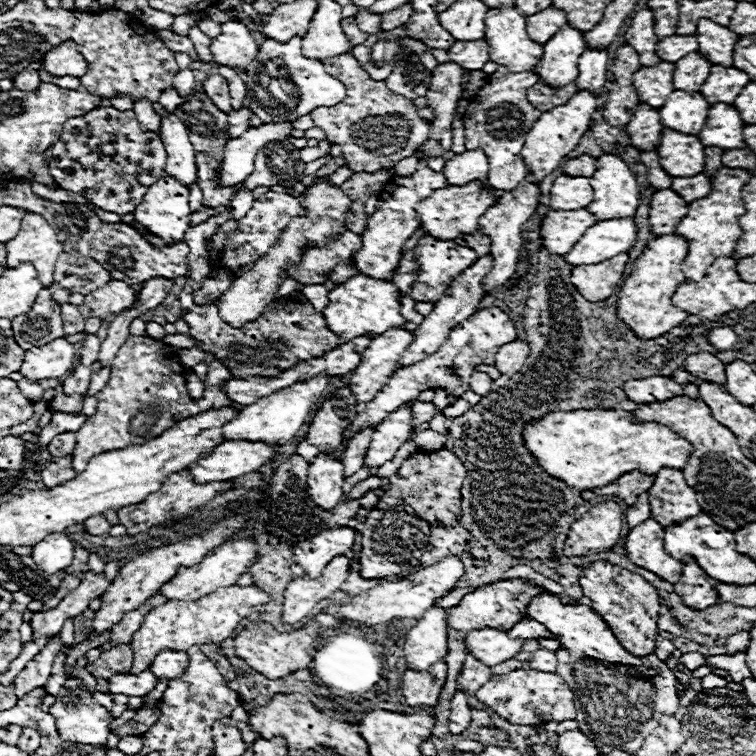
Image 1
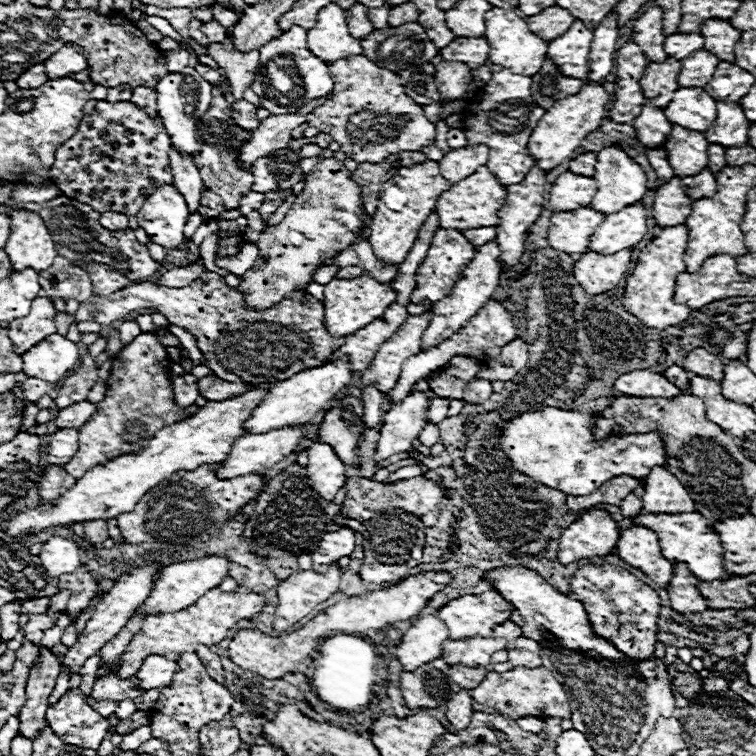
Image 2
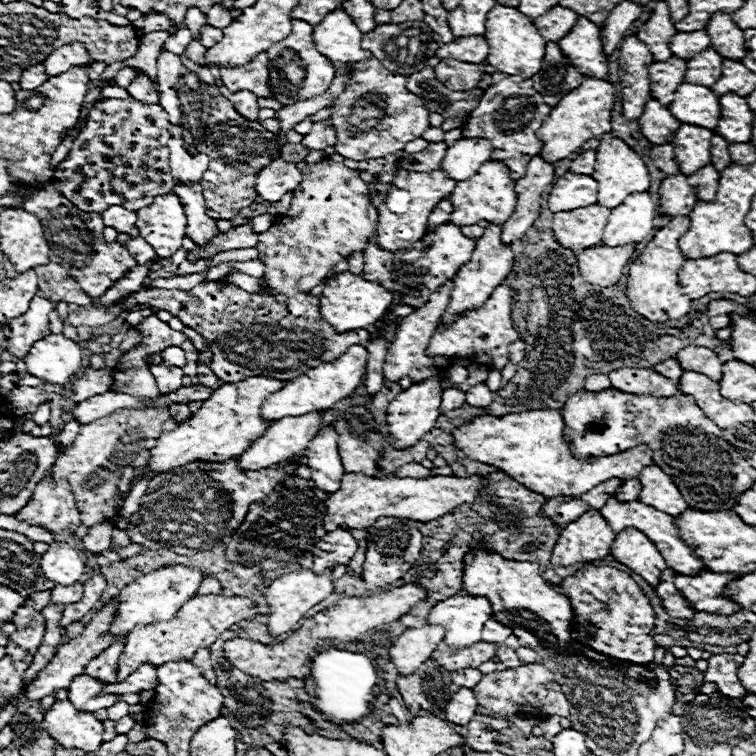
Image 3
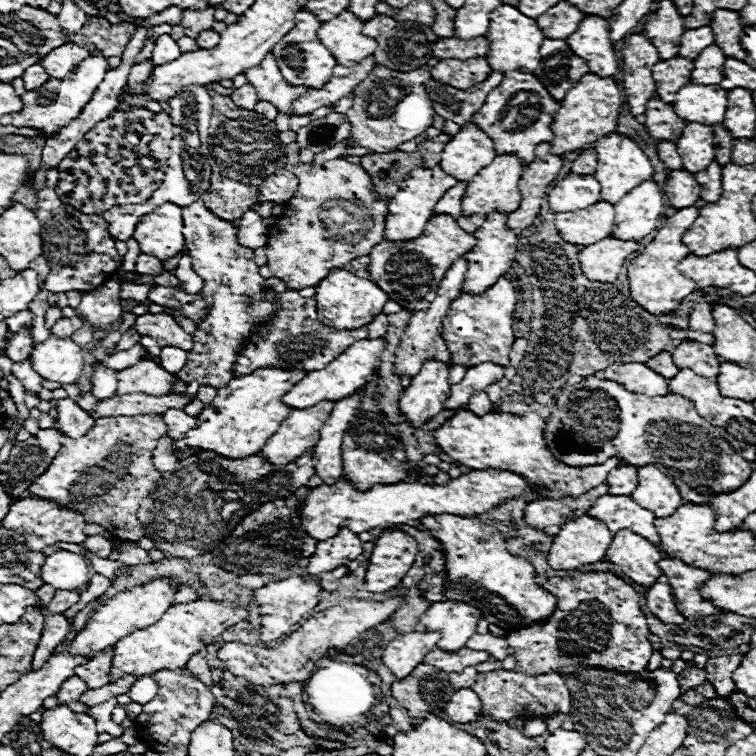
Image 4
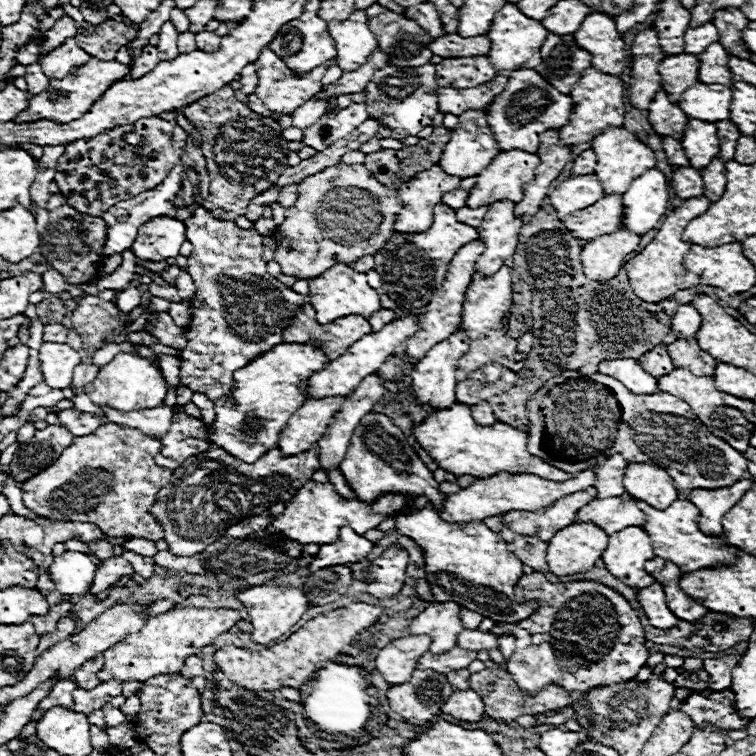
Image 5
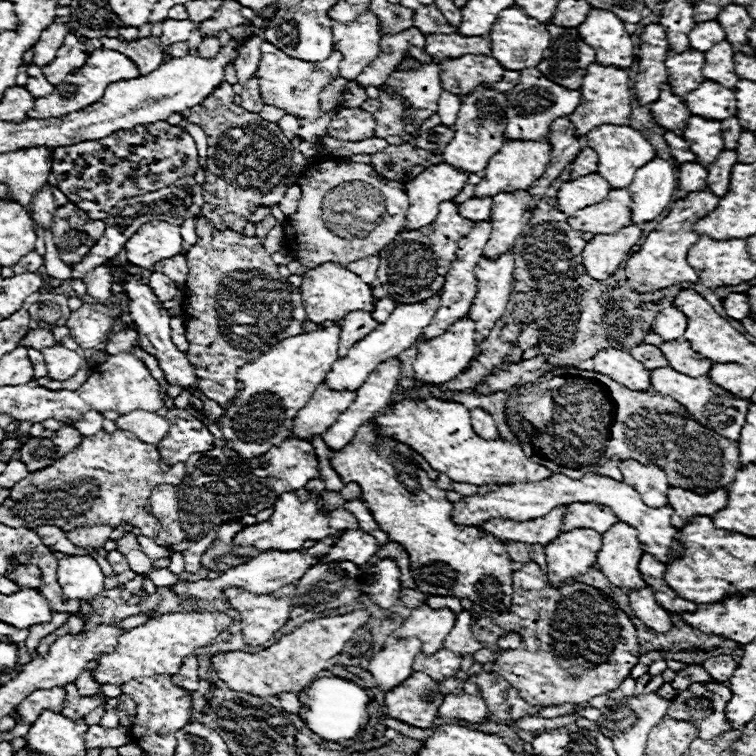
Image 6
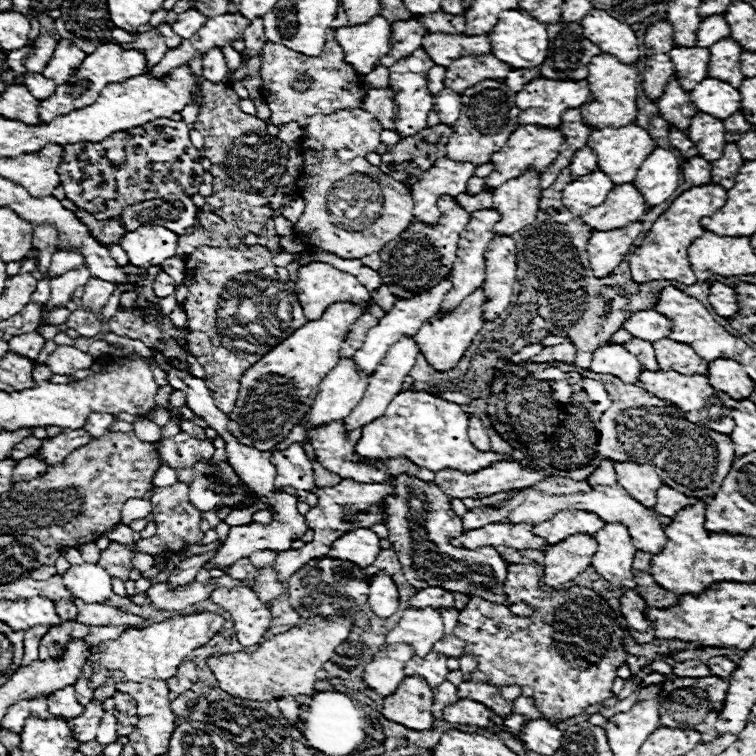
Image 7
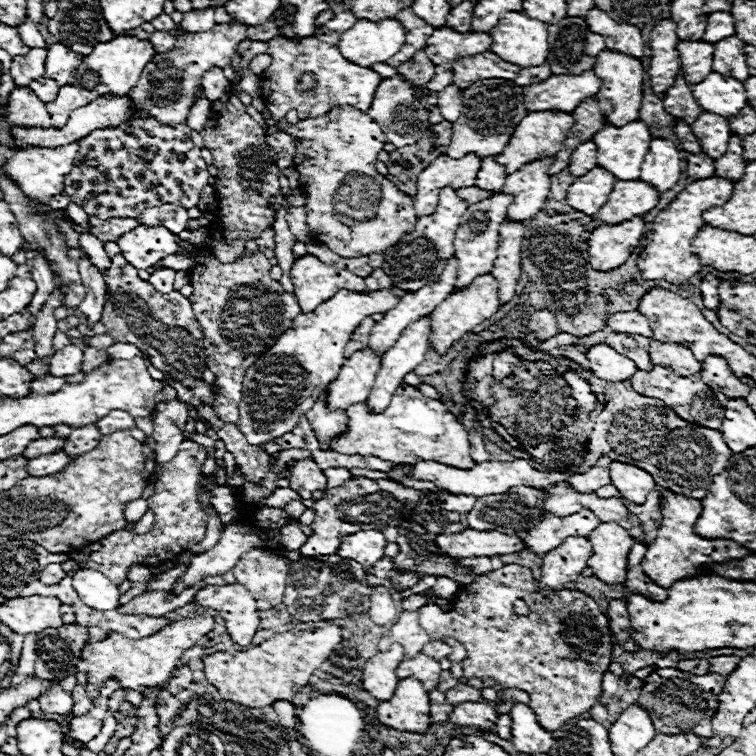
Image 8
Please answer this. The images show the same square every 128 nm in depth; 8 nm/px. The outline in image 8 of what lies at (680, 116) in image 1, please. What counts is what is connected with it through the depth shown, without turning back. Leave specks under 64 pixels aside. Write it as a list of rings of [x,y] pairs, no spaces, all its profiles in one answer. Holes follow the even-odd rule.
[[[712,72],[702,82],[694,84],[692,90],[702,110],[724,118],[736,116],[746,106],[744,84],[734,78],[722,76],[718,72]]]

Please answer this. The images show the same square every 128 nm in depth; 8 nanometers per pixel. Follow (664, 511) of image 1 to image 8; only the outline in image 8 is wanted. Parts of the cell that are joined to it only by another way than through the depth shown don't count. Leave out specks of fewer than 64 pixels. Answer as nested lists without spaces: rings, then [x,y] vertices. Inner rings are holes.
[[[612,462],[610,478],[612,478],[612,486],[628,502],[634,502],[634,504],[646,502],[648,492],[652,492],[656,488],[652,474],[648,474],[646,470],[642,470],[638,466],[630,466],[624,462]]]

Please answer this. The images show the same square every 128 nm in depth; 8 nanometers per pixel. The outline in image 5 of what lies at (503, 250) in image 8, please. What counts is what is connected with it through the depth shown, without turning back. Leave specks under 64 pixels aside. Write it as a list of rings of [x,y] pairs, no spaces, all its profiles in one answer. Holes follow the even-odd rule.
[[[502,266],[494,276],[486,278],[480,274],[474,274],[472,282],[470,282],[470,290],[466,290],[464,294],[464,306],[462,306],[462,322],[460,328],[466,330],[468,338],[470,338],[470,350],[466,352],[466,356],[460,358],[458,370],[468,374],[474,372],[482,366],[486,366],[486,362],[498,362],[506,368],[512,368],[516,364],[514,354],[517,353],[517,340],[508,336],[506,330],[506,314],[512,308],[512,274],[510,274],[510,266]]]

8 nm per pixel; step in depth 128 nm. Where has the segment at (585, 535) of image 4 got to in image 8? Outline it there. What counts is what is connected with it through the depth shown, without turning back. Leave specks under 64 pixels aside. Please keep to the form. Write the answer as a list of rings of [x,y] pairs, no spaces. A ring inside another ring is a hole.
[[[566,538],[562,546],[544,554],[542,560],[542,578],[540,588],[556,590],[560,584],[572,582],[584,568],[592,554],[588,538]]]

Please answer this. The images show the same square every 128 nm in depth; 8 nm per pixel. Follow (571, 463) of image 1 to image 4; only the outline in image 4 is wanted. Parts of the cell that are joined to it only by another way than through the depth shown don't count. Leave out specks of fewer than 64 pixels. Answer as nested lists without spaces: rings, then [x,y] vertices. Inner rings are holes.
[[[456,410],[456,414],[438,430],[432,432],[438,446],[446,452],[450,462],[458,466],[468,466],[472,470],[514,470],[514,474],[522,474],[530,478],[534,486],[546,486],[546,498],[556,500],[564,496],[580,496],[590,488],[604,484],[606,478],[614,468],[618,468],[624,460],[608,458],[602,464],[594,466],[566,466],[564,462],[556,460],[546,446],[544,440],[546,420],[536,412],[516,416],[516,414],[496,414],[490,412],[486,418],[478,418],[470,414],[470,410]]]

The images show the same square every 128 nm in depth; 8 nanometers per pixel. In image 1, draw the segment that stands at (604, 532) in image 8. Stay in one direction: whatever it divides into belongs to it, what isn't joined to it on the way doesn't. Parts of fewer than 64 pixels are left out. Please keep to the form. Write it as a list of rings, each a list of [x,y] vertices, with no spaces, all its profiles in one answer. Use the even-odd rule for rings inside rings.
[[[648,518],[642,524],[634,526],[630,534],[624,538],[626,556],[660,576],[662,580],[668,580],[670,584],[676,584],[682,576],[682,562],[666,554],[664,550],[664,528],[654,520]]]

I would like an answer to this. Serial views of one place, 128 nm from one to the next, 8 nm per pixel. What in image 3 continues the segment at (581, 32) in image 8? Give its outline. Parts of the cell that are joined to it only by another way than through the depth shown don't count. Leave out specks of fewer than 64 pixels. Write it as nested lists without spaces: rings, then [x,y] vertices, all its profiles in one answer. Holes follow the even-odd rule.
[[[546,42],[546,58],[542,60],[542,70],[534,74],[534,88],[542,94],[548,106],[556,106],[570,90],[578,88],[584,76],[568,62],[568,58],[558,50],[556,42]]]

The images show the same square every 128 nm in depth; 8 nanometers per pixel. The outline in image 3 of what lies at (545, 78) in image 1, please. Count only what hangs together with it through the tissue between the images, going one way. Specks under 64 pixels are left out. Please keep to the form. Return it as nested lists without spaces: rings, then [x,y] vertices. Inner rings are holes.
[[[578,18],[578,26],[574,26],[574,30],[562,38],[558,46],[578,72],[602,80],[608,76],[608,60],[602,52],[600,28],[590,20]]]

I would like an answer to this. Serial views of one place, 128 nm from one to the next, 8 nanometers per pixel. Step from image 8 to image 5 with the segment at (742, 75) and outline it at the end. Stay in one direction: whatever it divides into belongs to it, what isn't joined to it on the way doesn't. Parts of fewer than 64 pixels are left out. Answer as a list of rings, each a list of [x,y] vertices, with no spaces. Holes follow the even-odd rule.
[[[714,42],[714,46],[708,46],[708,50],[698,56],[698,62],[700,62],[698,80],[704,84],[732,86],[732,76],[728,70],[728,58],[730,58],[730,54],[722,48],[722,44]]]

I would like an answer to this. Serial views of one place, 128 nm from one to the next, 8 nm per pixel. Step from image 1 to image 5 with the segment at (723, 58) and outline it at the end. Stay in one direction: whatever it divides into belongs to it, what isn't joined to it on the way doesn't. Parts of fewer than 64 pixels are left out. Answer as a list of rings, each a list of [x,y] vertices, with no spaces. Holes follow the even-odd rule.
[[[738,8],[718,10],[718,14],[714,14],[712,24],[718,28],[718,34],[720,34],[718,42],[726,48],[730,56],[750,58],[750,52],[742,42],[742,30],[748,26],[748,18]]]

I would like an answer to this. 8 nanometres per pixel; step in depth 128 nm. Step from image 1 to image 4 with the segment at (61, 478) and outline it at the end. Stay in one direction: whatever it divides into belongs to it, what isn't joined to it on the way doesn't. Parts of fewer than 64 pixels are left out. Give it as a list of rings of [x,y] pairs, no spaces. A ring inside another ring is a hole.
[[[28,496],[28,498],[22,498],[22,500],[14,502],[10,506],[6,518],[2,520],[2,526],[8,528],[8,530],[16,530],[16,532],[24,534],[26,542],[28,542],[28,548],[34,550],[34,552],[42,552],[44,546],[50,546],[54,542],[82,544],[86,540],[86,534],[84,534],[86,522],[84,522],[82,514],[78,514],[74,510],[68,510],[68,508],[62,508],[62,506],[56,506],[56,502],[34,498],[34,496]]]

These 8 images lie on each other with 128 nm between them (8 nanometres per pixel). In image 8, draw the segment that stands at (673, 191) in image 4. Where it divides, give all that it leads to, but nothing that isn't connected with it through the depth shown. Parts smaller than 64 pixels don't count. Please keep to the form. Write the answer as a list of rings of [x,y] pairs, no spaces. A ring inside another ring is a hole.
[[[700,152],[700,154],[688,154],[686,156],[686,174],[690,180],[704,180],[704,178],[710,178],[714,176],[714,160]]]

